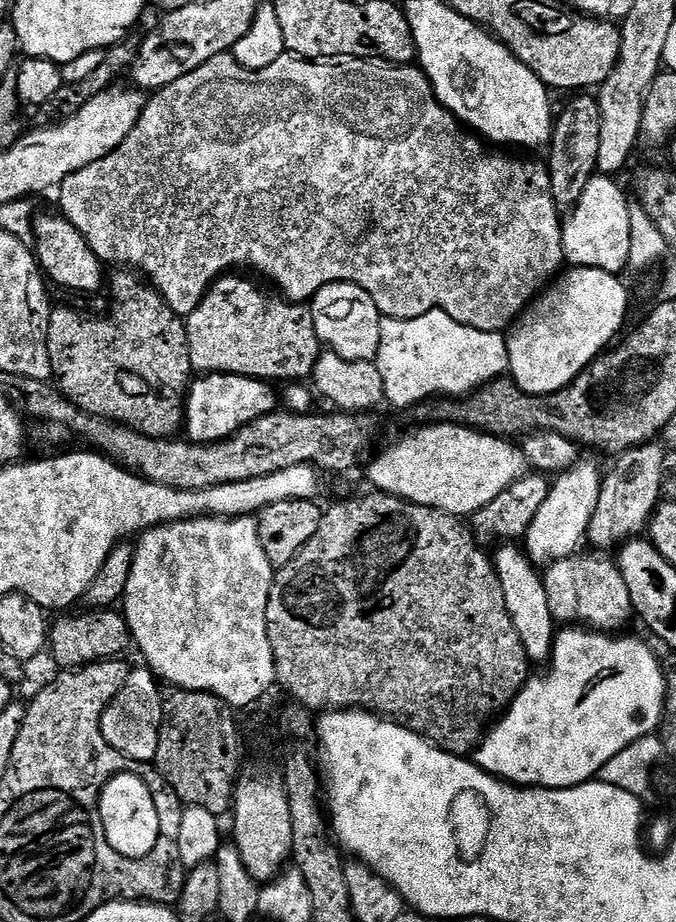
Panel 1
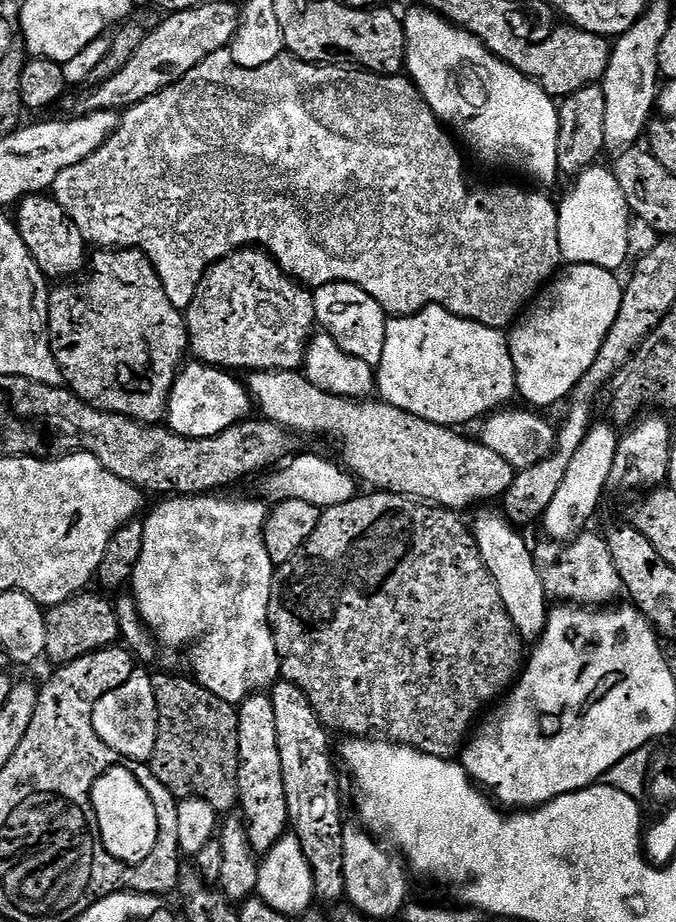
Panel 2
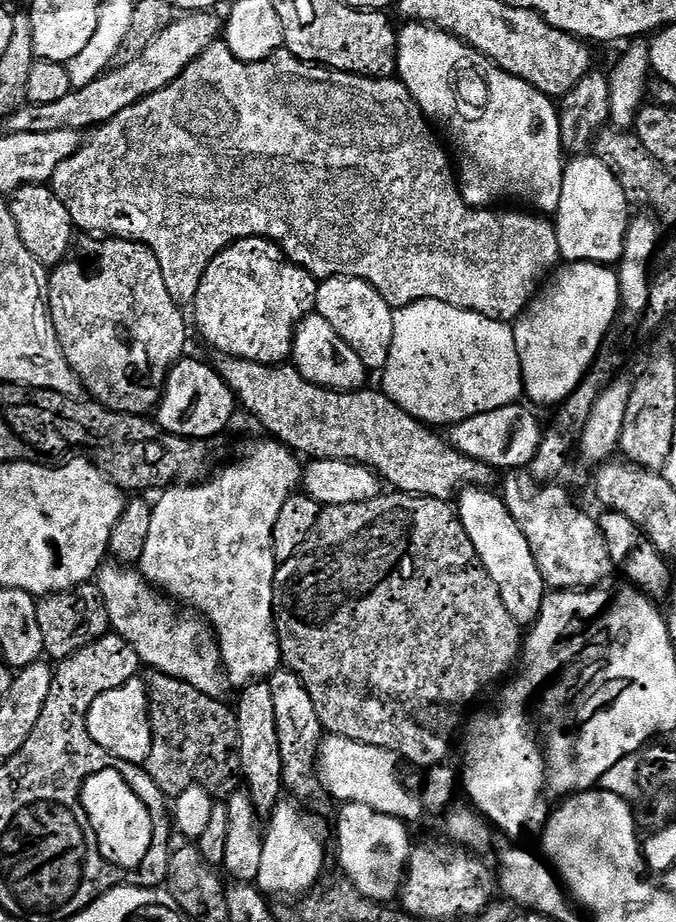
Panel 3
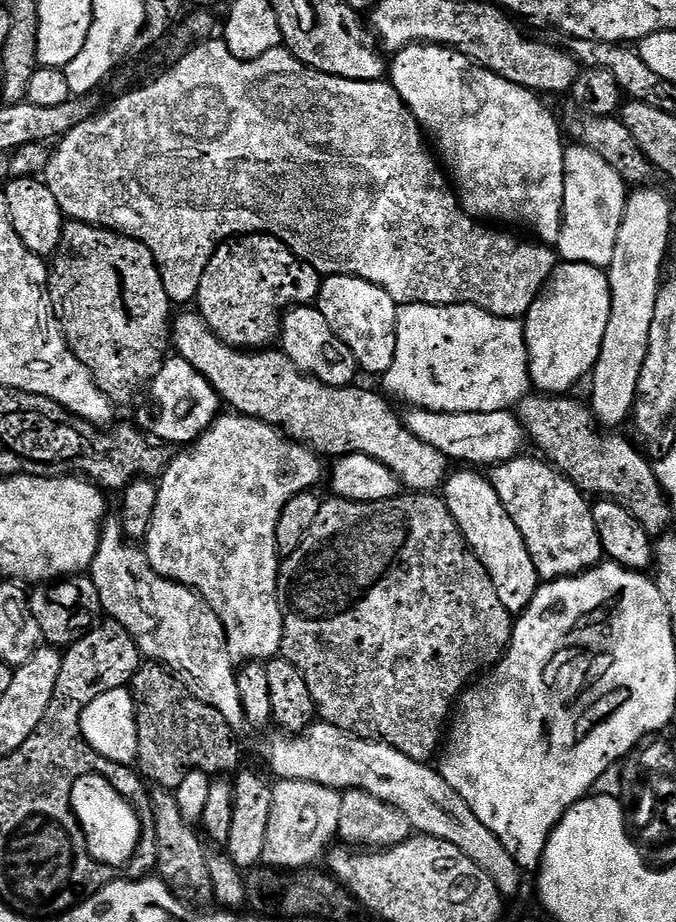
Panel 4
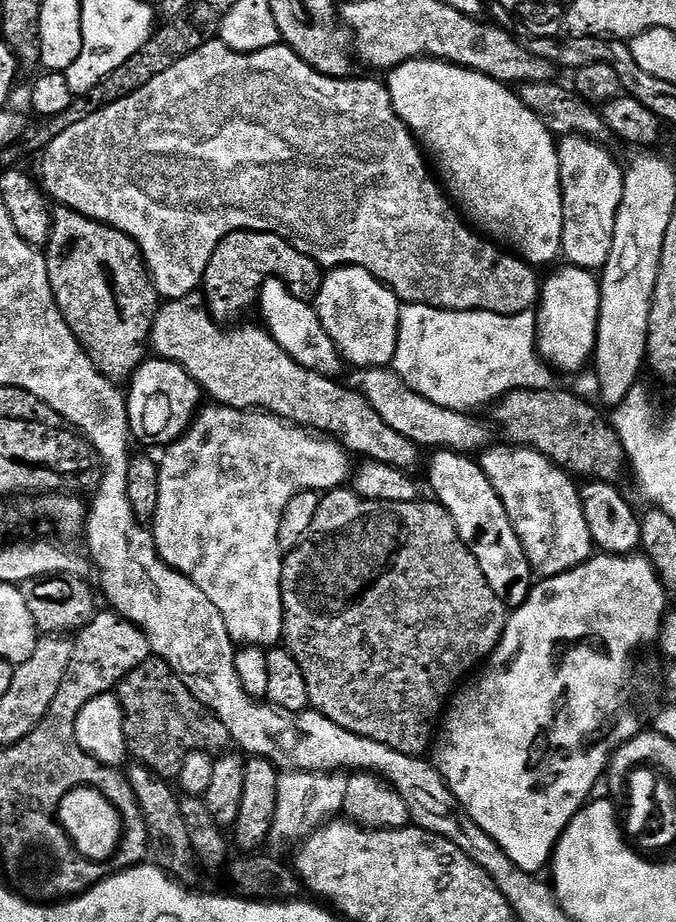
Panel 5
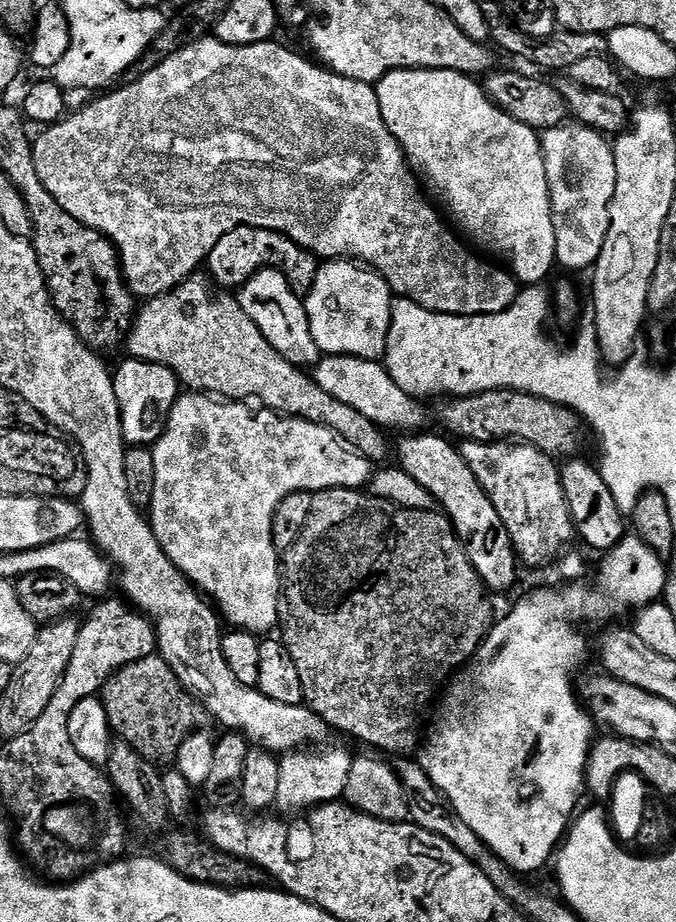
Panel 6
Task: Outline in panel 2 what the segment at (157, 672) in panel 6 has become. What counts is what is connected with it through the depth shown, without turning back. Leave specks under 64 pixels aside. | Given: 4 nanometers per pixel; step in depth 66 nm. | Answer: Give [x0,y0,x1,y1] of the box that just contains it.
[150,674,240,814]

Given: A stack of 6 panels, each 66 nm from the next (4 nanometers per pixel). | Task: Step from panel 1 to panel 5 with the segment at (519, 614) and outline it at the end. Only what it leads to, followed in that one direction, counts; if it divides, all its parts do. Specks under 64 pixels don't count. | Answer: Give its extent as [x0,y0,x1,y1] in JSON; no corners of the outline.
[428,450,534,609]

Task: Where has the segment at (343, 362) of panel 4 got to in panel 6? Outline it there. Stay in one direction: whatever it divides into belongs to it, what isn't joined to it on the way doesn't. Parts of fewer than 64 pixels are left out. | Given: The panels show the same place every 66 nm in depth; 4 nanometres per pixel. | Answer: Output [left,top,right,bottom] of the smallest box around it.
[238,268,322,366]

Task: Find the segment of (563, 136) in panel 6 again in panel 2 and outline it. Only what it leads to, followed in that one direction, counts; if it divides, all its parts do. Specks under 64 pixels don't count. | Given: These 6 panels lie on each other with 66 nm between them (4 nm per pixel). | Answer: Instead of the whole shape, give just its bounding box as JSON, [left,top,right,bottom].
[558,166,628,270]

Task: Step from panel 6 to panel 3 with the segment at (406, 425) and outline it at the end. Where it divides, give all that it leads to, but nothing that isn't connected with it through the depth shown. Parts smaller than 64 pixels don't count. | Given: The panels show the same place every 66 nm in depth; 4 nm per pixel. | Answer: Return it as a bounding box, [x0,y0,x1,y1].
[450,402,542,470]

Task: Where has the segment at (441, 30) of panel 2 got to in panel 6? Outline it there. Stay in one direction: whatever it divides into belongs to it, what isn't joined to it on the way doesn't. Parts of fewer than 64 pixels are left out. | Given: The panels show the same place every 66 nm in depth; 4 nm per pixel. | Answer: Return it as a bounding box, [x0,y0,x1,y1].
[375,68,557,286]

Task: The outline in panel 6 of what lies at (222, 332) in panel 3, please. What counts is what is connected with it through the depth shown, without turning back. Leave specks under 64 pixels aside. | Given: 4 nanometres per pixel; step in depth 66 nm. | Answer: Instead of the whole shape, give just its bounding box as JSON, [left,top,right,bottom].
[207,228,320,298]

